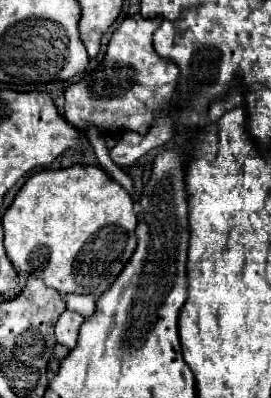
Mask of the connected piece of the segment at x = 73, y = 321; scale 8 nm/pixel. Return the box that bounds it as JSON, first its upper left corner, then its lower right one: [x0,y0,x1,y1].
[56,310,84,348]

